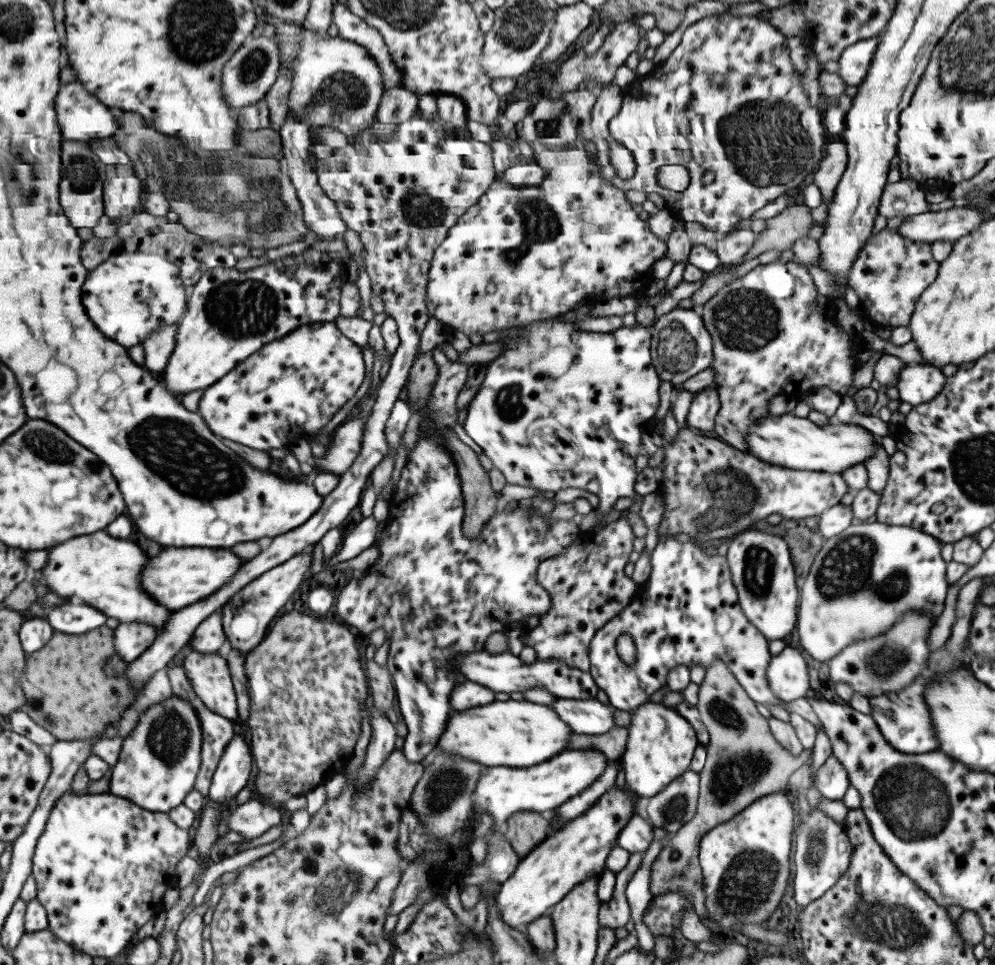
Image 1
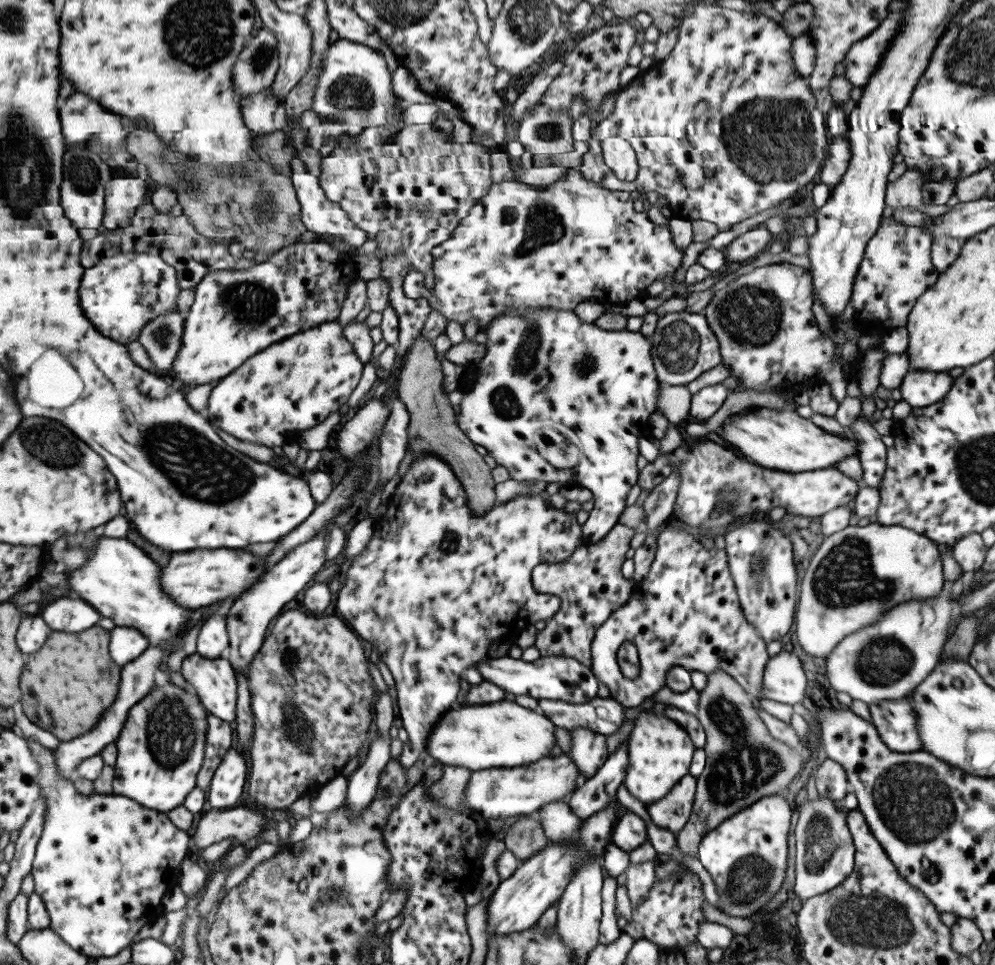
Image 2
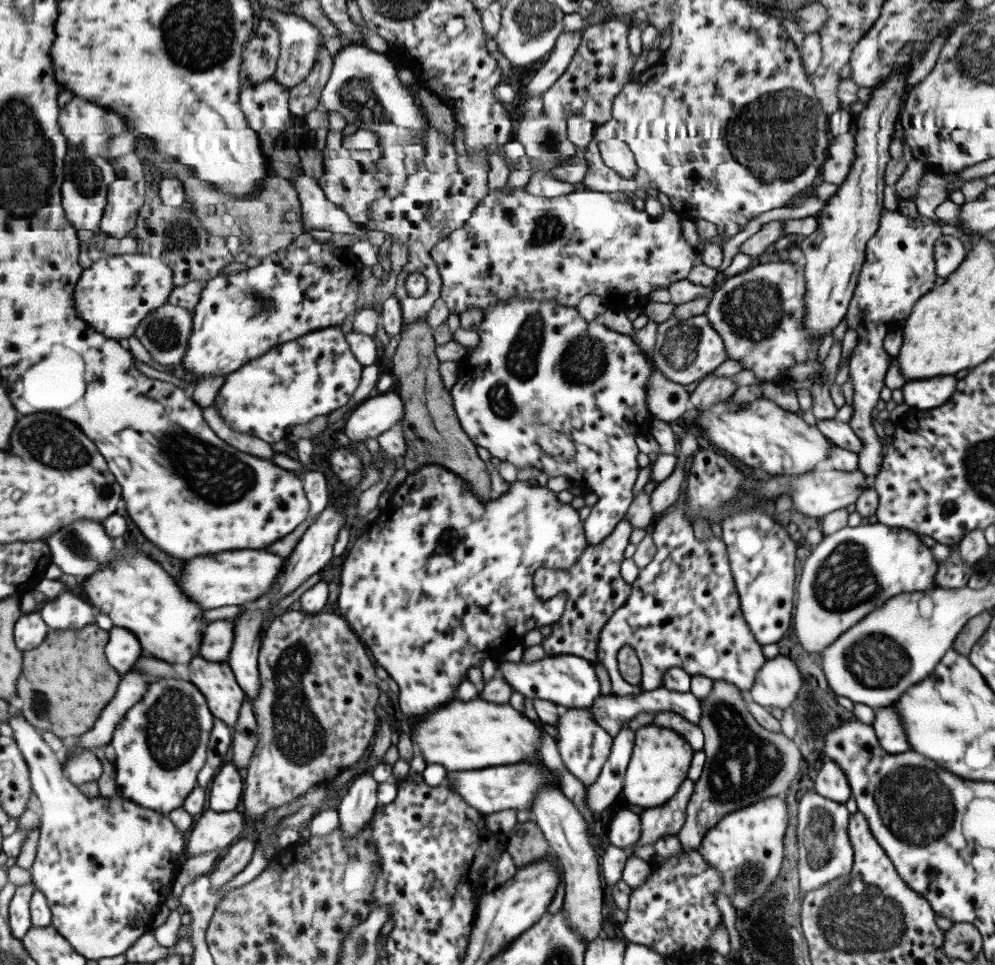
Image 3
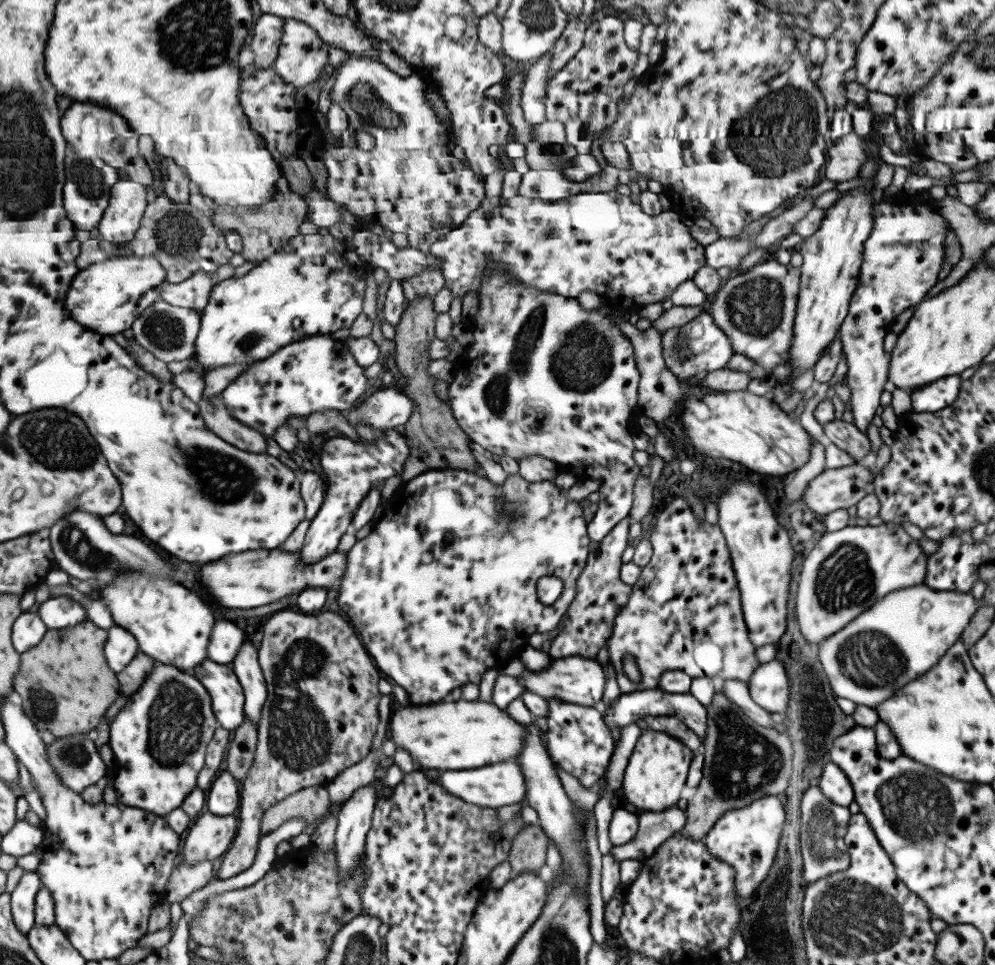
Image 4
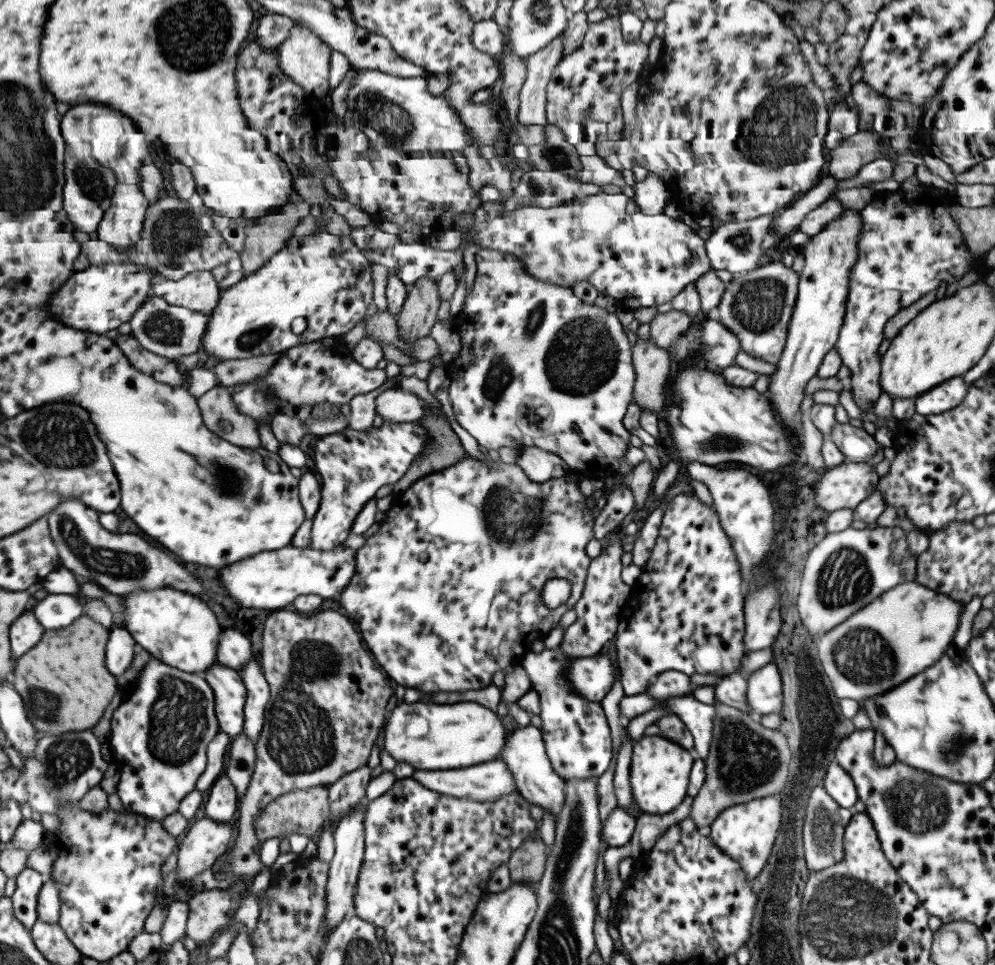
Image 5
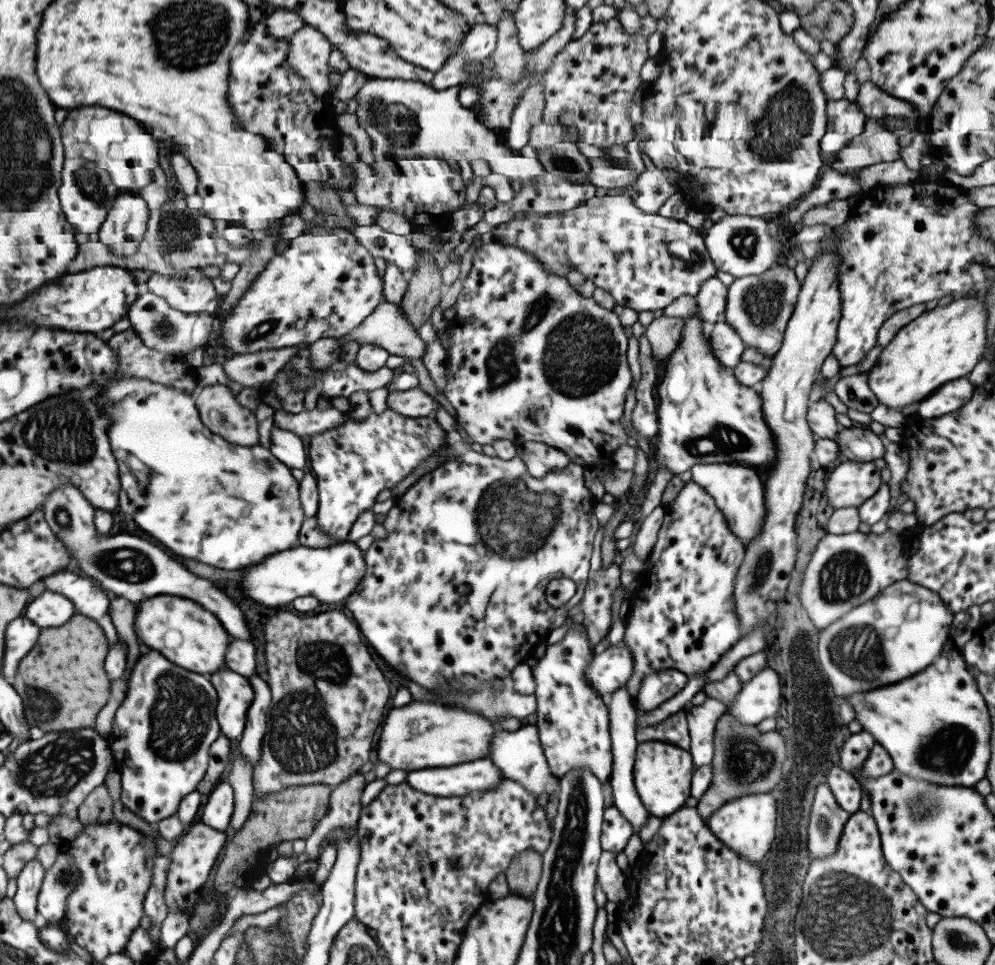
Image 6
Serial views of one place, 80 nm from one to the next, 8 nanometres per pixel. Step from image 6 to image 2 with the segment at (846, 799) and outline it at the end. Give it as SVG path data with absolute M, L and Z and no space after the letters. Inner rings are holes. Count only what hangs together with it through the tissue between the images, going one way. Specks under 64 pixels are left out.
M825 758L816 768L815 788L819 797L840 801L849 791L843 767L830 758Z

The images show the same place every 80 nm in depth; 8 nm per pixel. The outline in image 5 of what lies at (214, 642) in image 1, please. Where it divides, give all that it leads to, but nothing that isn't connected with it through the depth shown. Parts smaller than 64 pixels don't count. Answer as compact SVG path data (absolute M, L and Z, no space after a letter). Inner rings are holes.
M221 627L216 653L215 661L219 665L227 666L237 672L245 666L245 662L249 664L249 658L253 656L249 641L233 627Z

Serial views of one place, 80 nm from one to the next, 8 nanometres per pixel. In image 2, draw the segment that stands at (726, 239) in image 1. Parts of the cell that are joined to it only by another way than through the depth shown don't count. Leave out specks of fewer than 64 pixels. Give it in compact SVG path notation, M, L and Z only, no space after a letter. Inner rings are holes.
M762 224L739 234L724 246L726 260L745 263L755 257L756 253L767 249L770 243L770 232Z

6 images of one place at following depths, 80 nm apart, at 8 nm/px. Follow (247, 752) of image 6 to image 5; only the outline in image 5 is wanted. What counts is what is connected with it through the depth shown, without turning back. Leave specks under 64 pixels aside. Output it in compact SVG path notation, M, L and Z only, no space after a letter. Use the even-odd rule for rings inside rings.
M249 658L249 664L238 670L246 690L245 702L242 708L243 724L242 730L247 738L254 744L262 731L265 705L270 697L270 690L264 674L257 666L255 658Z

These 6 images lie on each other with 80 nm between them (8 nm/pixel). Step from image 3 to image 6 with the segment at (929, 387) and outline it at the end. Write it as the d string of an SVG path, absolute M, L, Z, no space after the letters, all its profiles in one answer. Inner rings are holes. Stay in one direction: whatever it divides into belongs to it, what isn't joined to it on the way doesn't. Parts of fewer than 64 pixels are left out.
M967 378L951 380L938 390L933 390L925 400L917 402L915 415L929 420L951 414L963 408L963 404L971 400L971 394L973 394L973 385L967 381Z

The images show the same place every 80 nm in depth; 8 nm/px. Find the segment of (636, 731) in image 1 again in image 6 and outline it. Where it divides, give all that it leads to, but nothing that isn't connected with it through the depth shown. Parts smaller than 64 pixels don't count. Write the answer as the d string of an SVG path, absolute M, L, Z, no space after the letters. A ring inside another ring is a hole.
M658 740L638 743L634 750L633 784L649 816L663 819L683 807L690 796L690 778L694 769L691 755L682 748Z

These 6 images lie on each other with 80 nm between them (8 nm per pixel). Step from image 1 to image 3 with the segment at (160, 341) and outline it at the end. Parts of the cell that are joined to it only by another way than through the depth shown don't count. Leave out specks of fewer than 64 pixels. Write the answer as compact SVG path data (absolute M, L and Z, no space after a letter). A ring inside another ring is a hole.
M165 303L136 324L134 336L157 364L170 366L180 362L191 331L192 313Z

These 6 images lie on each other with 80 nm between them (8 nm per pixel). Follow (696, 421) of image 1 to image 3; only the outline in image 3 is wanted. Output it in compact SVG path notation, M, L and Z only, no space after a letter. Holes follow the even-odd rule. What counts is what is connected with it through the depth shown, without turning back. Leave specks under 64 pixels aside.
M707 374L705 378L701 378L695 390L688 394L687 401L693 410L707 411L715 402L729 399L736 389L732 378Z

